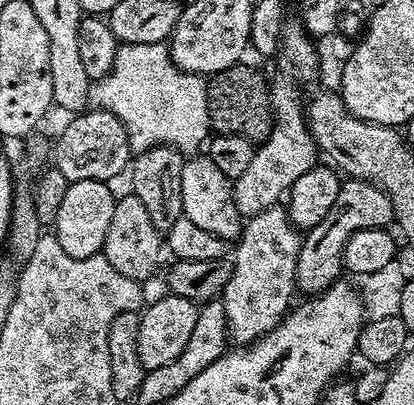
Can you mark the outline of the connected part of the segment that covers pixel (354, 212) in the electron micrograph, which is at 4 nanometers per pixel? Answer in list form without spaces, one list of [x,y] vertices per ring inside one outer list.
[[[346,178],[342,180],[340,194],[336,194],[336,202],[332,202],[332,210],[324,214],[324,222],[309,229],[302,236],[302,249],[298,255],[296,274],[297,291],[302,294],[317,294],[339,283],[343,275],[342,255],[344,246],[348,246],[348,238],[361,228],[386,228],[393,225],[394,207],[383,188],[377,188],[369,180]]]

